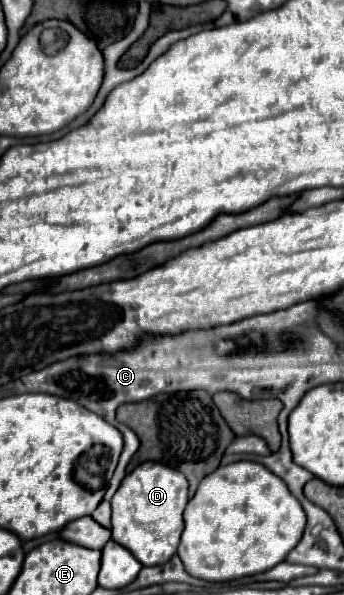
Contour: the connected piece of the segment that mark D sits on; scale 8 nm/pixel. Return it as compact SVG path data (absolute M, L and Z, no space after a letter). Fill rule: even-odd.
M144 462L134 468L112 496L112 540L124 544L144 566L164 564L176 554L184 530L182 512L188 504L188 480L176 468Z

